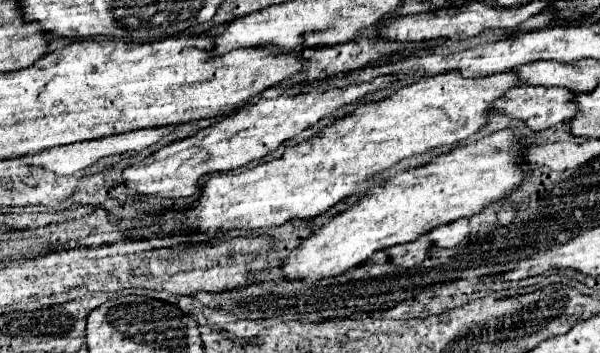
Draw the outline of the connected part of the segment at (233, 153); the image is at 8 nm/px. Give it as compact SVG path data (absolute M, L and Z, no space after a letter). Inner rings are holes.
M379 76L373 82L351 84L345 88L313 88L299 96L287 96L285 86L277 86L275 98L261 98L255 106L239 110L235 116L225 118L221 124L199 130L195 136L177 140L149 158L125 168L123 178L129 178L125 184L129 190L147 194L147 196L163 196L163 198L181 198L193 196L197 192L197 182L201 176L211 172L229 172L241 166L247 166L253 160L261 160L273 150L277 150L285 140L295 138L305 128L317 124L317 120L333 114L345 104L357 102L361 96L375 92L379 88L389 86L395 76Z

